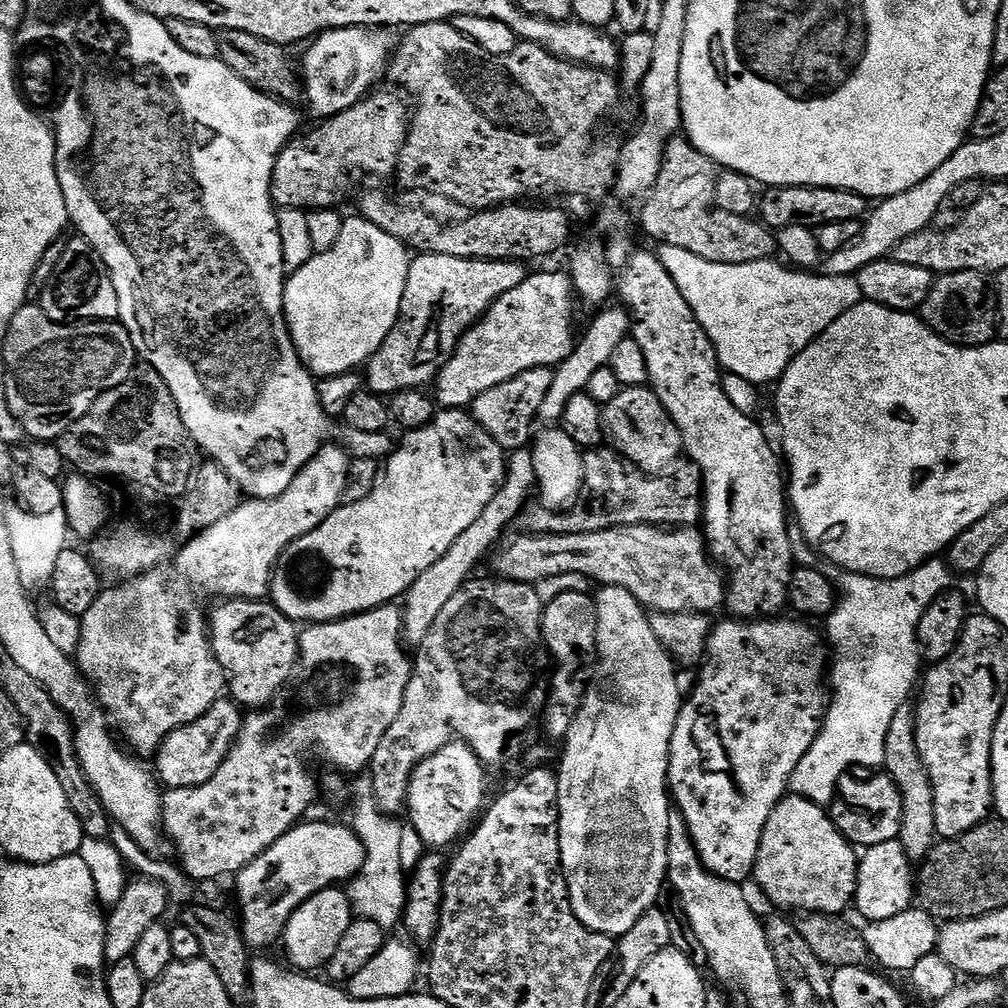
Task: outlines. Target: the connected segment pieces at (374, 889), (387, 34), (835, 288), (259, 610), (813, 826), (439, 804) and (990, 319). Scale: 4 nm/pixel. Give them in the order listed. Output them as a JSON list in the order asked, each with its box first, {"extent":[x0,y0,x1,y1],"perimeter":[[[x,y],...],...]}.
[{"extent":[348,773,407,930],"perimeter":[[[361,773],[352,784],[352,798],[355,798],[354,816],[350,821],[352,830],[366,848],[365,862],[361,871],[351,881],[348,888],[352,911],[365,920],[376,922],[385,930],[392,930],[403,921],[407,904],[407,875],[402,866],[403,823],[393,815],[384,813],[374,794],[371,773]]]},{"extent":[304,28,397,120],"perimeter":[[[333,28],[322,32],[310,43],[310,47],[304,56],[304,66],[308,69],[308,80],[306,82],[315,86],[308,96],[308,106],[311,114],[316,120],[328,119],[334,114],[348,110],[358,101],[363,100],[367,94],[376,86],[376,80],[387,71],[391,56],[397,45],[395,35],[389,29],[371,28]]]},{"extent":[658,244,862,386],"perimeter":[[[660,244],[658,255],[662,266],[666,266],[666,274],[670,274],[678,290],[682,290],[682,298],[690,302],[694,318],[698,318],[702,330],[706,330],[721,369],[729,376],[746,378],[746,382],[757,386],[775,385],[790,366],[790,362],[794,362],[794,358],[802,354],[806,346],[819,340],[821,334],[835,320],[846,314],[846,310],[862,302],[855,276],[812,276],[816,274],[808,270],[797,270],[787,263],[776,264],[775,259],[745,264],[706,262],[706,258],[698,258],[698,254],[690,254],[690,250],[682,246],[669,244]]]},{"extent":[210,598,300,710],"perimeter":[[[228,598],[210,612],[212,649],[226,677],[231,699],[248,710],[271,705],[284,683],[293,679],[300,658],[300,638],[294,621],[264,600]]]},{"extent":[754,794,858,917],"perimeter":[[[791,794],[785,795],[784,799],[776,805],[776,809],[770,814],[770,818],[766,822],[766,830],[762,830],[762,842],[758,846],[758,858],[756,859],[756,871],[754,873],[754,881],[777,904],[777,909],[788,910],[784,908],[801,908],[800,912],[807,913],[820,913],[826,916],[839,917],[842,912],[847,908],[853,907],[856,898],[856,877],[857,877],[857,865],[858,865],[858,852],[853,845],[848,843],[847,838],[841,834],[839,830],[834,826],[831,815],[821,805],[810,802],[809,800],[803,800],[800,796],[794,796]]]},{"extent":[406,742,486,850],"perimeter":[[[465,742],[442,746],[438,754],[423,760],[412,772],[406,812],[412,815],[411,827],[418,830],[429,849],[444,850],[440,848],[455,845],[477,823],[486,808],[484,772],[485,764],[476,756],[475,749]]]},{"extent":[918,272,998,348],"perimeter":[[[946,272],[932,282],[926,302],[918,310],[928,327],[959,348],[980,348],[998,336],[996,297],[989,277],[982,272]]]}]

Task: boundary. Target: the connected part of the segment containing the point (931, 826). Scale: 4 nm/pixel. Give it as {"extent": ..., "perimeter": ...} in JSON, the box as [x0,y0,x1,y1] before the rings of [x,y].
{"extent":[882,711,938,862],"perimeter":[[[908,711],[897,712],[894,722],[890,722],[890,734],[886,740],[886,754],[882,768],[902,794],[902,830],[899,840],[908,853],[908,859],[920,862],[938,843],[934,814],[934,786],[930,782],[930,774],[922,762],[922,754],[916,745],[917,713]]]}

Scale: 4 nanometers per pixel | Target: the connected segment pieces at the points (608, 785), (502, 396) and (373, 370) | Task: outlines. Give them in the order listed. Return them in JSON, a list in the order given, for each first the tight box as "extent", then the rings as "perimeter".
[{"extent":[558,586,682,938],"perimeter":[[[607,586],[595,593],[596,602],[596,666],[594,675],[584,695],[578,714],[572,718],[572,729],[563,741],[564,757],[560,760],[558,775],[558,806],[560,807],[560,866],[568,882],[568,897],[572,903],[574,914],[582,926],[591,932],[601,932],[613,938],[619,938],[646,914],[661,899],[662,889],[668,879],[668,835],[670,834],[670,814],[674,811],[668,786],[668,759],[672,749],[672,739],[676,723],[682,707],[682,693],[679,690],[676,674],[677,665],[667,648],[661,644],[654,634],[652,620],[644,605],[636,601],[625,588],[609,588]]]},{"extent":[470,368,554,450],"perimeter":[[[551,368],[526,370],[522,374],[510,378],[510,382],[502,382],[498,386],[493,386],[491,390],[486,390],[486,394],[478,394],[478,398],[470,406],[472,419],[478,422],[478,426],[482,426],[485,434],[500,448],[505,450],[523,449],[533,435],[532,423],[537,423],[542,398],[546,398],[546,390],[550,390],[553,375],[554,372]]]},{"extent":[367,252,526,398],"perimeter":[[[433,252],[417,255],[408,266],[406,290],[402,294],[402,306],[398,318],[390,334],[386,334],[382,346],[378,346],[376,353],[368,359],[367,391],[388,398],[397,392],[405,392],[408,388],[423,389],[431,385],[469,328],[488,311],[488,307],[499,296],[514,290],[524,281],[526,278],[524,268],[523,263],[515,260],[467,260]]]}]

